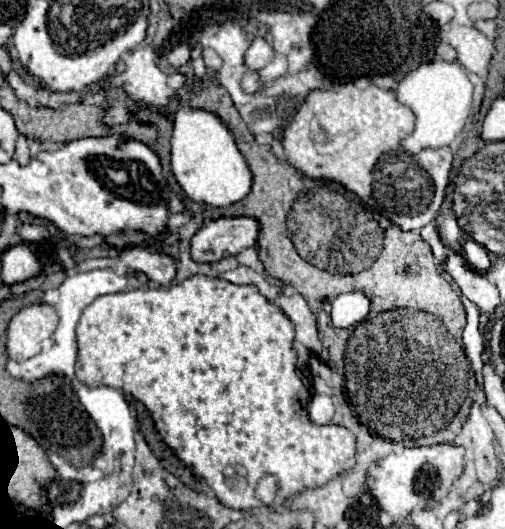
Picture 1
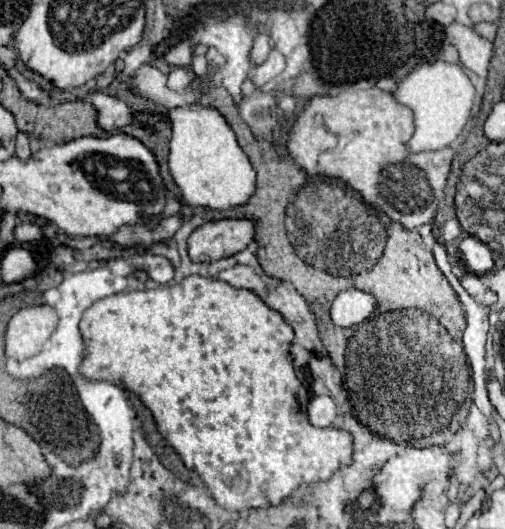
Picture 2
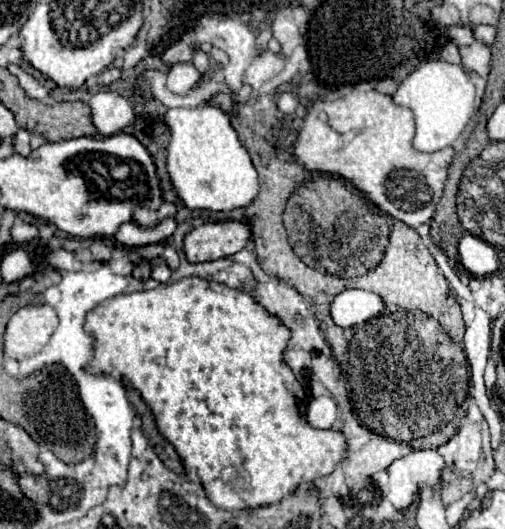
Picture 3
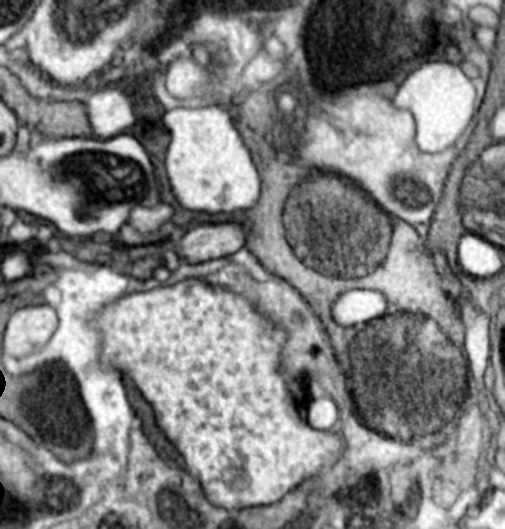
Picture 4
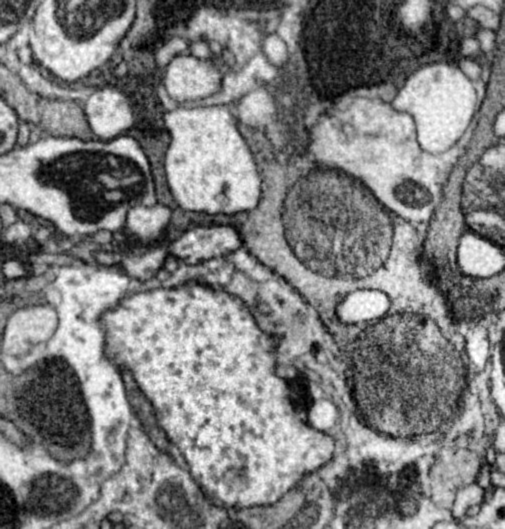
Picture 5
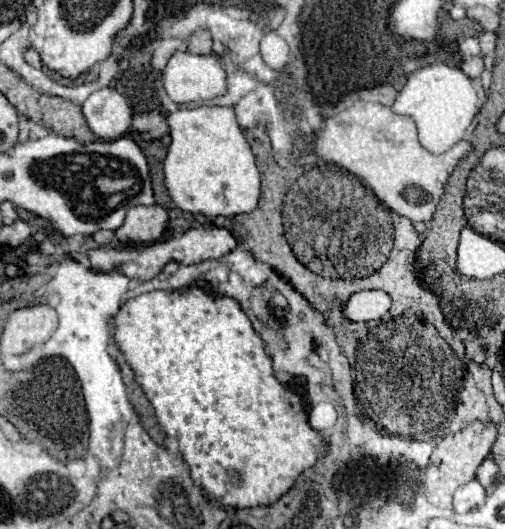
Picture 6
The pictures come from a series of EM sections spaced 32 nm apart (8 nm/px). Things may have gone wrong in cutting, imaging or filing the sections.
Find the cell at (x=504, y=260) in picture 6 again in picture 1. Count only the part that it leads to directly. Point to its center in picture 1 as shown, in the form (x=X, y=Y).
(x=479, y=258)

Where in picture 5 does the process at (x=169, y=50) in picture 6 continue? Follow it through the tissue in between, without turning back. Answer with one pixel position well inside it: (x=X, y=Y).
(x=169, y=49)

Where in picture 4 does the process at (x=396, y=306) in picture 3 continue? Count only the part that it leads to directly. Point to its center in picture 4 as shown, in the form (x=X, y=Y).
(x=409, y=280)

